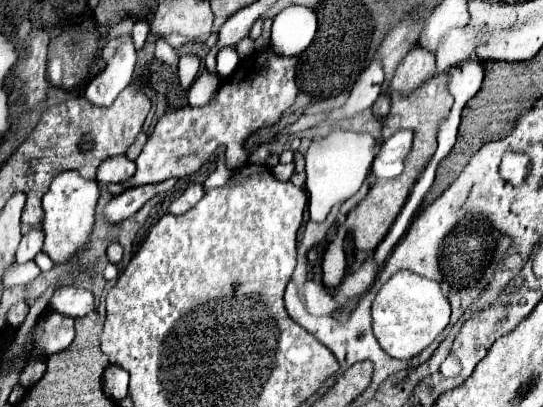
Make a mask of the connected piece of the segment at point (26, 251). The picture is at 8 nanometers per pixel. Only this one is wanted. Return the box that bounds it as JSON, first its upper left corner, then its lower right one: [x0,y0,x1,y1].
[16,229,44,263]

